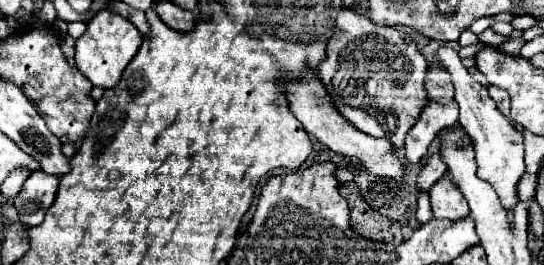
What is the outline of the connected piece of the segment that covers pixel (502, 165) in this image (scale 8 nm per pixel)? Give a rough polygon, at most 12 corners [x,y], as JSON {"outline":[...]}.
{"outline":[[440,46],[474,144],[480,178],[506,208],[518,204],[524,136],[470,78]]}

